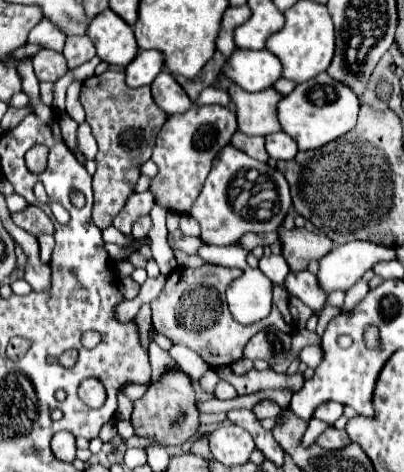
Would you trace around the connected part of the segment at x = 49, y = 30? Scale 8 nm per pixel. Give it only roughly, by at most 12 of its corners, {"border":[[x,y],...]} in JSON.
{"border":[[43,17],[31,29],[27,43],[63,51],[65,33]]}

